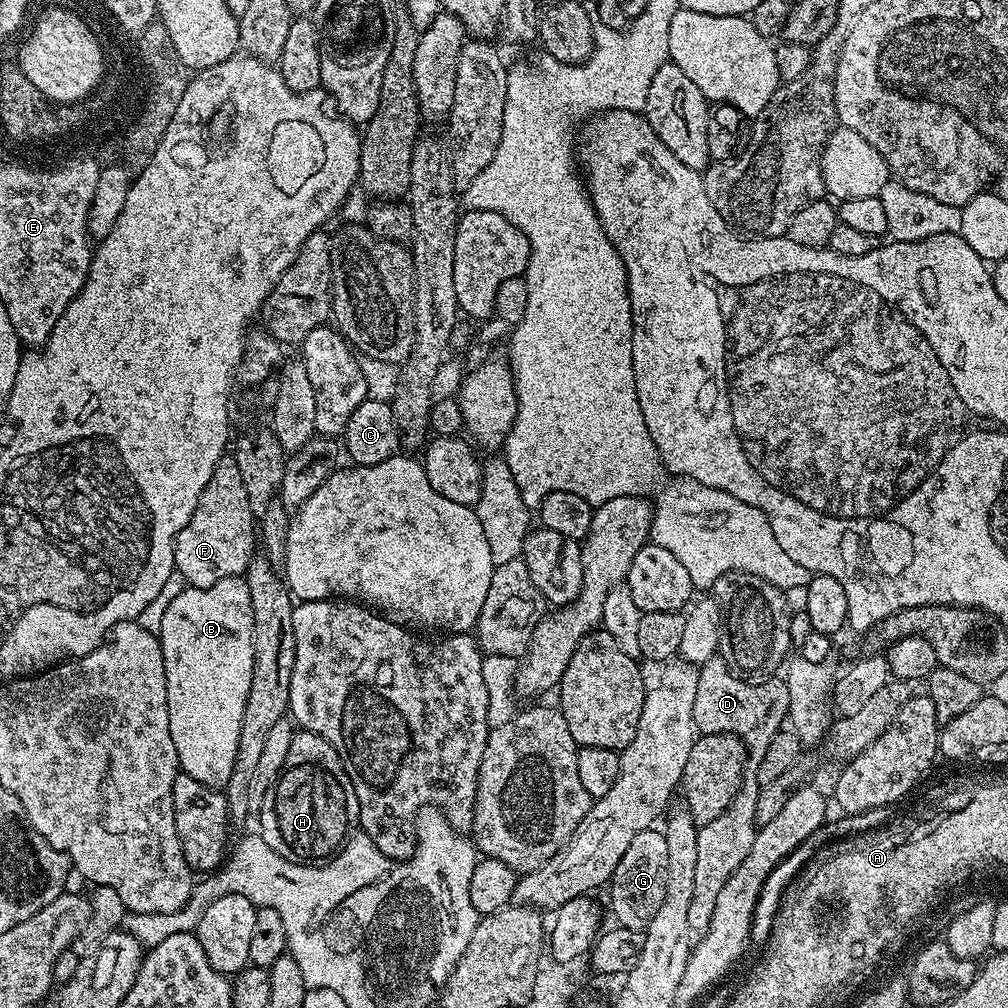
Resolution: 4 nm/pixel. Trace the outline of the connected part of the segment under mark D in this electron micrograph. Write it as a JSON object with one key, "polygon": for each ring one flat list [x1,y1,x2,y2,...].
{"polygon":[[723,655,711,656,707,662,699,665,698,694,694,694,694,722,697,733,709,736,715,732,732,732,744,743,746,767,744,781,734,794,734,802,714,818,696,829,698,838,698,863,694,870,694,894,690,898,690,930,693,937,699,938,710,926,710,917,714,915,714,906,718,903,718,894,726,886,726,878,738,866,742,858,754,846,758,827,755,820,758,796,761,785,756,771,770,740,781,730,788,714,787,686,780,678,768,678,763,682,749,682,741,678,728,667]]}

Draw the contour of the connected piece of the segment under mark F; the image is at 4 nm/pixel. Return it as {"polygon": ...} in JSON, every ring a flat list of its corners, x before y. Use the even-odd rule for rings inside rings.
{"polygon":[[225,454,218,466,214,466,214,474,210,474,210,482,206,482,198,506,194,506,194,514,190,514,190,522,178,534,174,546,175,571,181,572,193,588,214,586,222,578,243,577,257,548,258,524,251,514,238,462,232,454]]}

